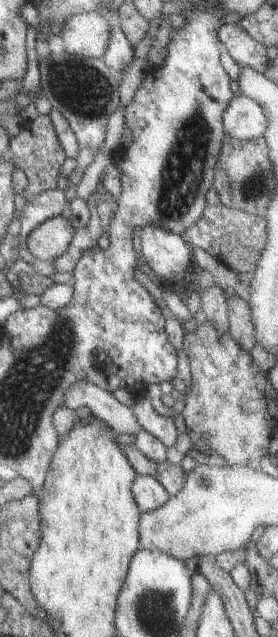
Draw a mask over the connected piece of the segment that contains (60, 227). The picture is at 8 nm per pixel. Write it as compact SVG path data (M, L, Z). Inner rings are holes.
M57 216L40 225L26 240L26 244L35 258L56 261L70 249L76 232L78 229L70 219Z

